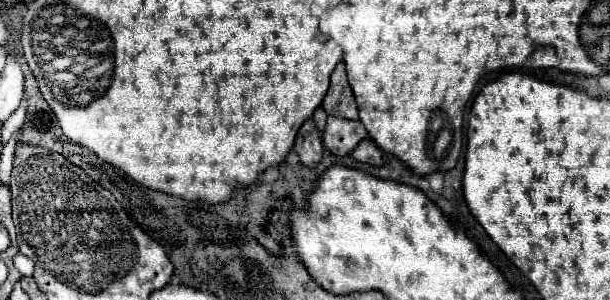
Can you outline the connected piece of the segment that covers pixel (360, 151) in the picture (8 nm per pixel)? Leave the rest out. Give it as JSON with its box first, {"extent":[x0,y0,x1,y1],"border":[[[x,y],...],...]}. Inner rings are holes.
{"extent":[352,138,386,166],"border":[[[364,138],[352,152],[352,156],[358,160],[358,162],[368,162],[372,166],[382,166],[386,164],[386,154],[374,144],[372,138]]]}

